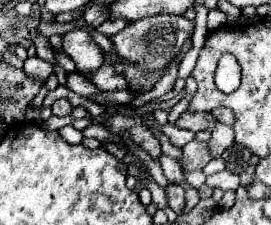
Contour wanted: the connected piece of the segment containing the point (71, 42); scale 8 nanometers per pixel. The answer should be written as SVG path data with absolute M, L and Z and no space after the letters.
M74 29L62 35L62 51L72 57L78 71L98 69L104 63L104 51L82 29Z

